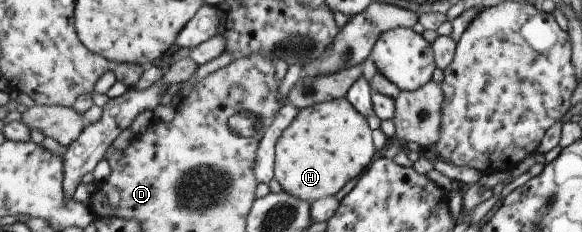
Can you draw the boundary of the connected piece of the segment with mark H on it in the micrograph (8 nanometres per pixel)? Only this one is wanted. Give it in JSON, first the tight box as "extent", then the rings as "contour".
{"extent":[274,99,375,203],"contour":[[[333,99],[299,109],[274,147],[274,179],[289,196],[311,203],[333,196],[371,164],[375,149],[367,121],[347,102]]]}

